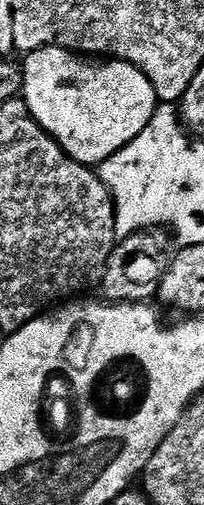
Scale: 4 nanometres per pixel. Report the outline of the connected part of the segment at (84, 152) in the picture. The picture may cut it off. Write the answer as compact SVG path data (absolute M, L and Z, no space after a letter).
M50 45L26 54L22 62L23 88L21 100L29 107L35 122L42 127L57 144L71 156L88 167L98 167L119 149L124 149L149 123L155 114L157 98L149 79L128 61L114 59L88 59L86 56L62 49L60 45Z

